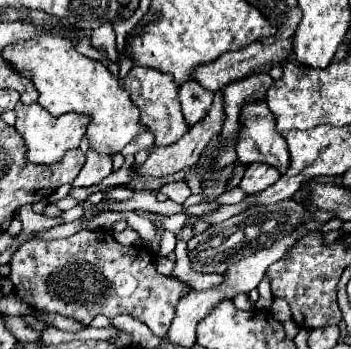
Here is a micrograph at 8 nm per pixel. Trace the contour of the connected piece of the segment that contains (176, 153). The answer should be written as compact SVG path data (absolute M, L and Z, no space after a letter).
M217 92L207 118L195 124L175 146L153 148L147 160L137 168L137 174L143 178L163 178L163 176L195 166L203 148L209 144L209 140L221 134L223 122L225 122L223 98Z

